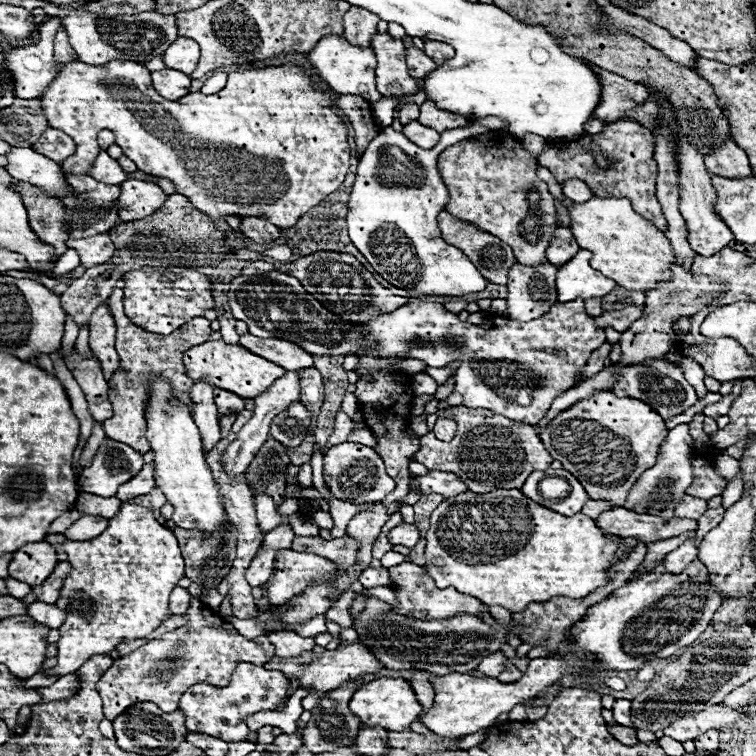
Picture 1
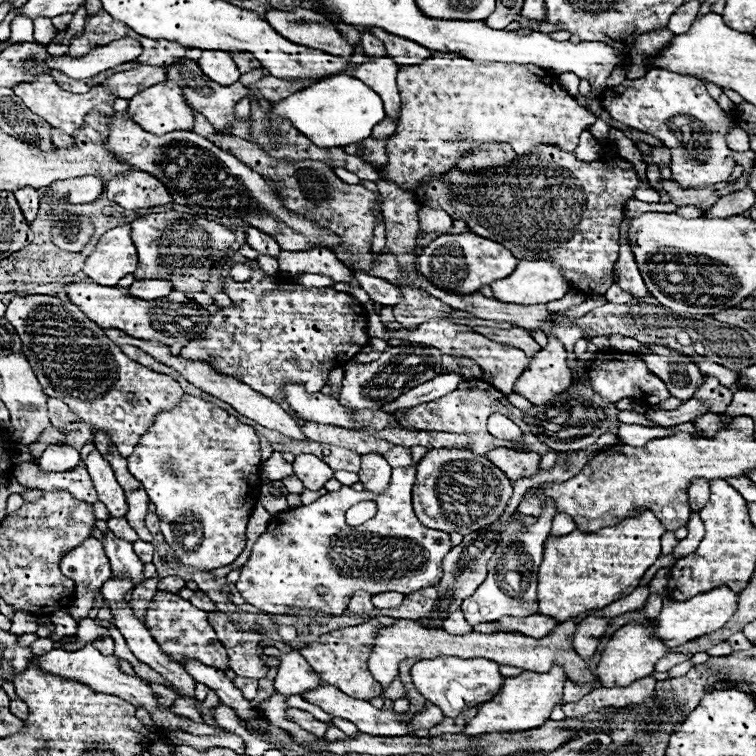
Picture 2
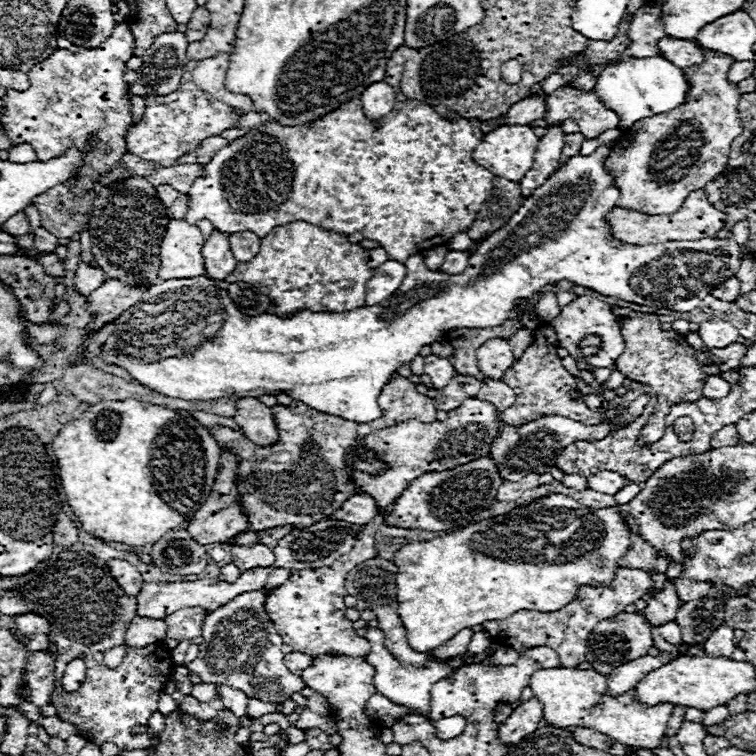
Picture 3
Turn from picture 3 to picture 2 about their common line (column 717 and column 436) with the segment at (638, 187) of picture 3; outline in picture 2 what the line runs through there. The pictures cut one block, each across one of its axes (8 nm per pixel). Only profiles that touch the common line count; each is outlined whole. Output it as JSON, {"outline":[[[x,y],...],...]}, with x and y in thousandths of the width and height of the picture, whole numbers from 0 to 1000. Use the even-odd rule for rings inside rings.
{"outline":[[[571,71],[561,85],[529,90],[526,119],[532,127],[532,151],[524,175],[511,188],[513,217],[503,228],[503,235],[521,241],[540,254],[548,254],[566,233],[582,233],[601,225],[603,212],[619,206],[627,196],[656,188],[675,190],[685,206],[701,204],[712,190],[728,190],[757,201],[765,193],[767,175],[788,161],[788,153],[767,140],[759,127],[738,111],[728,93],[706,85],[624,82],[611,71]]]}

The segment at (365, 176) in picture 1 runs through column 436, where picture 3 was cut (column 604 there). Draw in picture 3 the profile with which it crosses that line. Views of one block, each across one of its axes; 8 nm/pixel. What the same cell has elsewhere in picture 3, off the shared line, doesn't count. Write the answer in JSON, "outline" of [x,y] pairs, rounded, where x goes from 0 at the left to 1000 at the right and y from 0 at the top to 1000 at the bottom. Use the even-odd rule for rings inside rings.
{"outline":[[[796,190],[791,193],[791,198],[783,206],[759,206],[751,212],[749,220],[743,220],[741,225],[735,225],[714,249],[706,251],[706,257],[701,262],[696,262],[690,267],[690,272],[685,275],[685,280],[675,288],[675,294],[669,294],[664,302],[653,304],[632,328],[630,336],[622,339],[619,344],[619,354],[606,362],[606,365],[593,365],[587,360],[579,357],[566,357],[561,352],[561,341],[548,336],[545,341],[537,344],[537,370],[532,373],[532,378],[511,397],[505,397],[497,405],[481,405],[481,407],[468,407],[463,413],[394,413],[386,421],[368,421],[362,415],[344,415],[344,418],[323,418],[310,399],[302,394],[302,386],[294,381],[286,381],[288,373],[272,368],[272,365],[262,365],[262,368],[243,368],[243,370],[217,370],[206,378],[201,378],[196,386],[190,386],[188,397],[177,405],[172,405],[172,410],[164,410],[161,418],[153,426],[153,437],[148,439],[148,444],[140,450],[140,455],[135,458],[135,476],[153,481],[159,487],[164,487],[180,505],[185,505],[188,511],[225,524],[225,526],[241,526],[241,529],[283,529],[283,526],[323,526],[323,524],[349,524],[349,521],[381,521],[389,529],[397,529],[402,534],[407,534],[415,542],[431,545],[431,548],[442,548],[466,558],[489,558],[505,550],[505,542],[500,540],[500,524],[508,513],[508,508],[516,503],[516,497],[532,484],[532,481],[542,481],[542,476],[556,466],[558,458],[571,455],[582,442],[587,442],[595,434],[651,434],[651,431],[661,431],[667,429],[680,407],[683,407],[683,397],[688,394],[701,394],[706,386],[712,386],[717,378],[722,376],[735,376],[738,370],[751,370],[759,373],[765,378],[788,384],[799,392],[812,392],[820,394],[825,399],[839,399],[839,402],[852,402],[852,405],[868,405],[868,407],[884,407],[892,413],[913,413],[918,407],[923,407],[926,397],[931,397],[937,389],[942,389],[944,381],[950,381],[955,373],[960,373],[963,368],[974,365],[976,354],[979,354],[979,325],[976,320],[971,320],[968,315],[929,315],[929,317],[884,317],[876,323],[854,323],[854,325],[839,325],[839,323],[828,323],[828,320],[817,320],[810,315],[804,296],[799,294],[799,286],[815,272],[817,267],[817,251],[812,246],[810,233],[799,225],[799,209],[804,206],[807,193]]]}

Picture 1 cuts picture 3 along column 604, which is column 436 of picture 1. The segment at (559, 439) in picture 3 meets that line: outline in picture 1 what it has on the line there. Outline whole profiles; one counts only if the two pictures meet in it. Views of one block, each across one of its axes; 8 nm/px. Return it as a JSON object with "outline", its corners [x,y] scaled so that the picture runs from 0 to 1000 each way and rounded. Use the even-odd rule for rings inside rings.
{"outline":[[[579,553],[574,563],[574,574],[582,582],[595,582],[603,574],[603,556],[601,553]]]}

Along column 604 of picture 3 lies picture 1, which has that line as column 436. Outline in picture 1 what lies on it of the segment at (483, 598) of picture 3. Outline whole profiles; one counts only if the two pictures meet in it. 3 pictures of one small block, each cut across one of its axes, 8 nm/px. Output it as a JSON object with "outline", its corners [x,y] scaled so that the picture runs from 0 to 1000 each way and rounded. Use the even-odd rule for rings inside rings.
{"outline":[[[653,648],[643,653],[614,651],[590,659],[569,683],[563,706],[563,754],[579,778],[601,775],[611,786],[622,786],[640,799],[659,799],[675,810],[690,810],[701,796],[722,796],[733,788],[772,791],[786,778],[807,770],[804,754],[817,743],[815,728],[820,717],[839,728],[844,712],[804,714],[788,690],[772,680],[743,683],[733,675],[712,669],[688,648]]]}

